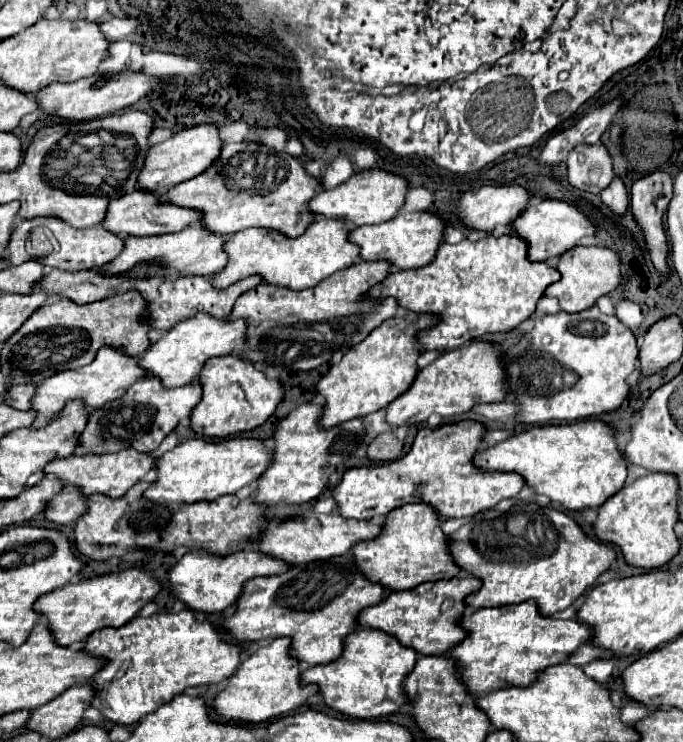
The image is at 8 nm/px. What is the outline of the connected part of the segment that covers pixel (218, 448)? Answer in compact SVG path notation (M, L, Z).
M232 437L222 441L204 441L204 439L188 439L178 443L172 451L166 451L156 459L156 479L142 493L146 501L172 505L172 503L196 503L196 501L212 501L222 495L234 495L244 485L258 479L264 473L266 465L270 465L270 451L264 449L262 441Z

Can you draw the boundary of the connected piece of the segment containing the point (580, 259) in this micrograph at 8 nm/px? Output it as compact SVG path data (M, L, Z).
M574 247L562 253L558 265L560 281L550 285L544 295L556 297L560 309L566 313L578 313L596 303L598 297L610 293L620 283L620 257L606 247Z

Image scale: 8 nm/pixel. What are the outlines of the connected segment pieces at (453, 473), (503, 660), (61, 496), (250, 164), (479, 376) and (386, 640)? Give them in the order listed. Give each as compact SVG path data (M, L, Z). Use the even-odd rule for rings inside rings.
M476 421L444 423L436 429L422 427L412 449L404 457L390 463L350 467L342 475L342 481L332 491L338 513L344 519L380 523L392 509L414 503L416 497L416 501L430 505L440 519L460 519L478 515L494 507L498 501L514 497L524 487L518 473L486 473L470 463L480 449L482 435L484 427Z
M532 601L468 611L466 617L462 617L462 629L466 629L466 641L462 641L458 649L450 649L448 657L454 657L454 661L462 665L466 687L478 695L508 685L530 685L540 669L564 663L568 653L590 641L590 629L586 625L574 619L562 621L542 617Z
M66 485L44 509L44 519L56 525L72 525L86 509L86 497L72 485Z
M230 143L222 147L218 161L214 161L206 173L168 189L160 195L160 201L200 211L202 227L216 235L230 235L248 227L264 227L280 231L286 237L298 237L312 223L312 213L306 205L318 189L320 181L306 175L302 163L292 155L260 143ZM240 185L246 185L248 191L240 189Z
M472 341L466 347L442 353L434 363L418 371L414 377L414 385L400 397L396 397L386 407L386 423L388 425L414 425L424 423L428 415L438 413L440 417L454 417L460 413L468 413L474 405L480 403L498 403L506 397L506 373L500 367L500 349L494 343Z
M356 629L346 637L342 657L326 665L314 665L302 671L302 685L318 685L318 695L332 711L348 719L374 719L390 715L406 705L402 683L416 665L416 651L404 647L396 637L378 629Z

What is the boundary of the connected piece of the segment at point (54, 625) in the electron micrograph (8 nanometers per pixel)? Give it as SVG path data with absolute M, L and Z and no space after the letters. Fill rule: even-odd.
M126 569L122 573L110 573L102 577L84 579L80 583L70 583L54 589L52 593L42 595L34 603L34 611L48 619L48 629L56 641L56 645L68 647L82 643L90 633L104 627L122 627L128 623L146 603L154 599L160 591L156 579L150 573L140 569Z

